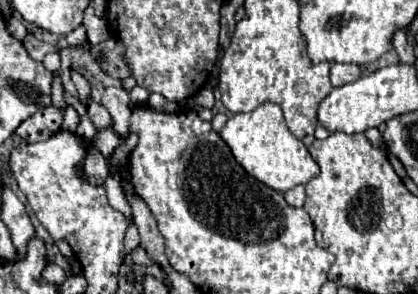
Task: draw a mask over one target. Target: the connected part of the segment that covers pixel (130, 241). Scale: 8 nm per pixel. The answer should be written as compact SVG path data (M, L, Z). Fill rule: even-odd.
M130 224L130 226L128 226L128 230L126 230L126 238L124 238L126 258L132 254L132 250L134 250L138 244L140 244L140 240L138 240L138 230L136 230L136 226L134 226L134 224Z

